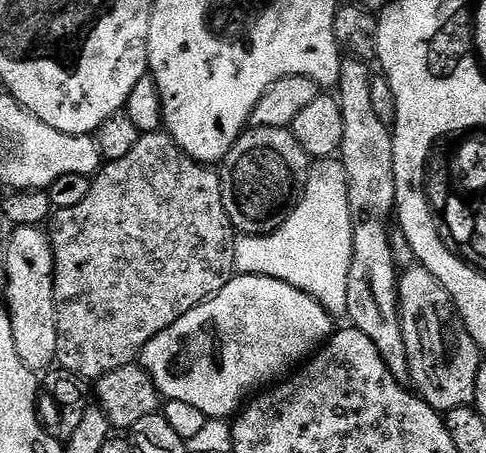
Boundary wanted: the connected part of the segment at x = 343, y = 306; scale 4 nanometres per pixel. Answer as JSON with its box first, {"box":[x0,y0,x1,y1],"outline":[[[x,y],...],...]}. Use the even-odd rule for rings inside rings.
{"box":[234,157,352,319],"outline":[[[325,157],[311,162],[306,187],[300,196],[298,207],[286,219],[282,227],[258,237],[237,236],[234,247],[236,273],[249,277],[273,277],[290,283],[308,293],[333,318],[340,319],[348,312],[348,280],[352,262],[352,208],[348,202],[348,180],[344,164],[336,157]]]}

